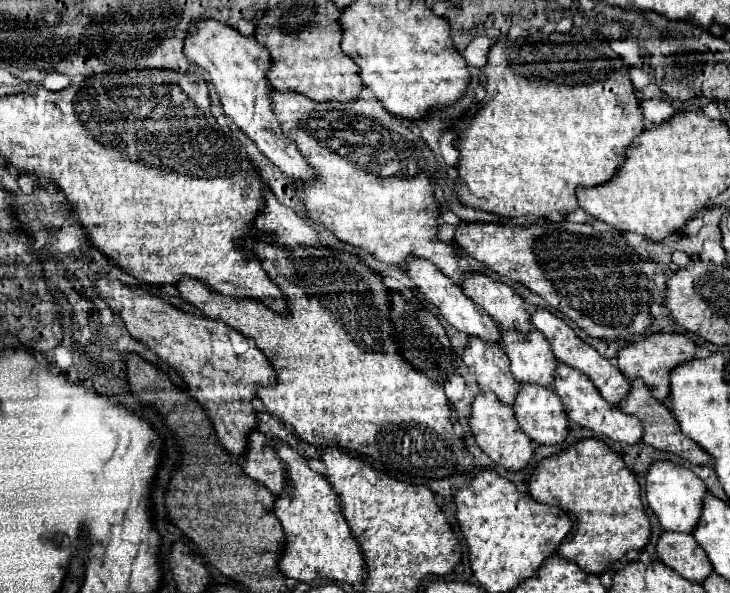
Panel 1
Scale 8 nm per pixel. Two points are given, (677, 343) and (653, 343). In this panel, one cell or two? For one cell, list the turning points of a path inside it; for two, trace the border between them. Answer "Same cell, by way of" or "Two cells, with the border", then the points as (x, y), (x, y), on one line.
Same cell, by way of (664, 340)

